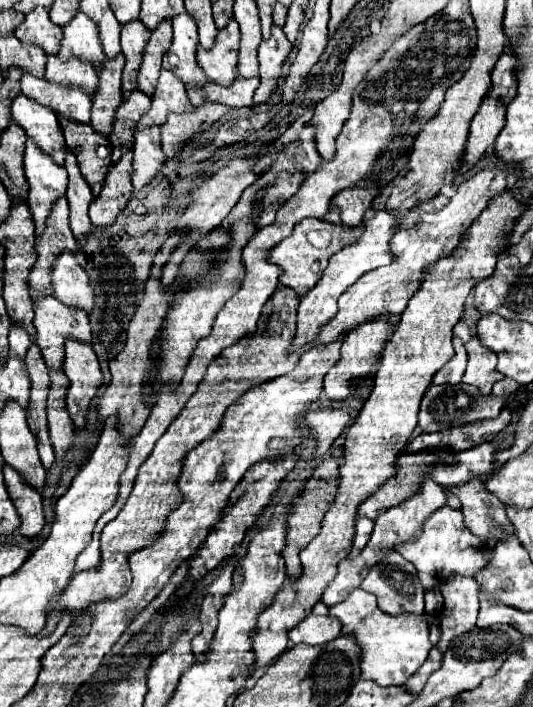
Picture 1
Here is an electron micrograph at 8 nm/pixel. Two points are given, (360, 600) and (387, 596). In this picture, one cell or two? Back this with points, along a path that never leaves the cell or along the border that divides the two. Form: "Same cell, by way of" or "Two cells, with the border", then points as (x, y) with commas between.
Two cells, with the border (361, 588), (375, 595), (378, 607), (388, 615), (398, 616), (402, 613), (411, 613), (415, 616), (422, 616), (425, 614)

